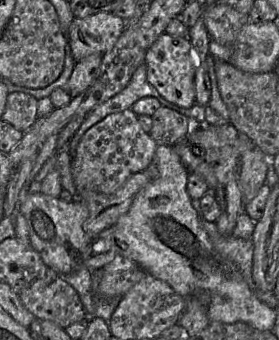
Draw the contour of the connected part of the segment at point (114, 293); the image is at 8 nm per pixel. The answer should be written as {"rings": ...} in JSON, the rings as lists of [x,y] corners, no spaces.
{"rings":[[[118,253],[110,263],[92,271],[95,317],[110,322],[122,297],[146,275],[149,274],[124,253]]]}

